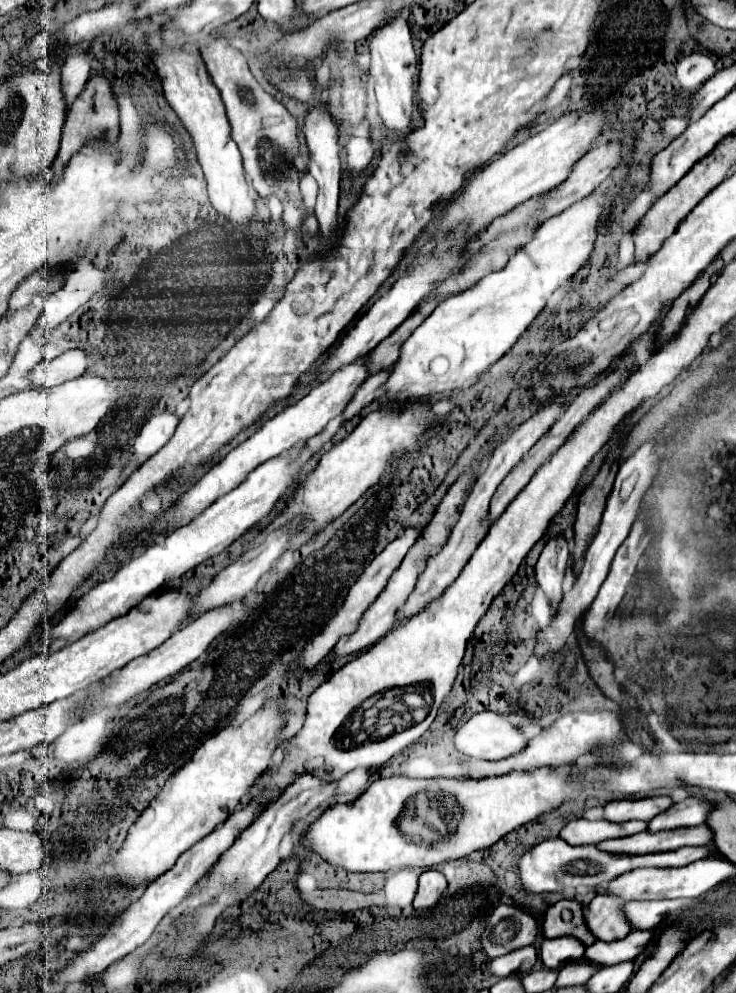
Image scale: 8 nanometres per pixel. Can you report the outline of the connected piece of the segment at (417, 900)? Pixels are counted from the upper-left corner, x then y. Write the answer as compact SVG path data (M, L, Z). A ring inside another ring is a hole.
M436 869L424 871L420 875L420 881L418 881L418 893L414 897L414 909L416 911L432 909L442 899L446 887L448 887L446 877L440 871L436 871Z

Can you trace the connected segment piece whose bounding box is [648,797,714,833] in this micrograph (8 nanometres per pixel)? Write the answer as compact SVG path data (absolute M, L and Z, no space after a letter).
M688 797L680 803L668 807L648 823L650 833L658 833L664 829L682 829L682 827L696 827L702 825L710 813L714 803L704 797Z

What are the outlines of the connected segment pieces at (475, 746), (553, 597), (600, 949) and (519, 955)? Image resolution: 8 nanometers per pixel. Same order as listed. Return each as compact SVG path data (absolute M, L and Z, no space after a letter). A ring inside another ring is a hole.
M494 711L476 713L468 723L464 723L454 737L456 749L468 757L502 761L510 755L518 755L526 747L528 737L512 725L506 715Z
M556 537L556 539L548 541L548 545L544 547L544 551L540 553L540 559L536 563L538 585L554 609L558 609L558 605L562 603L562 597L564 597L562 581L564 581L568 559L570 559L570 551L568 551L566 539Z
M630 931L626 939L614 943L596 941L594 945L586 947L584 959L592 965L618 965L624 961L634 961L650 943L650 939L652 931Z
M522 947L518 951L512 951L508 955L492 959L490 961L490 971L496 977L524 975L534 967L534 963L536 963L536 949L534 947Z

